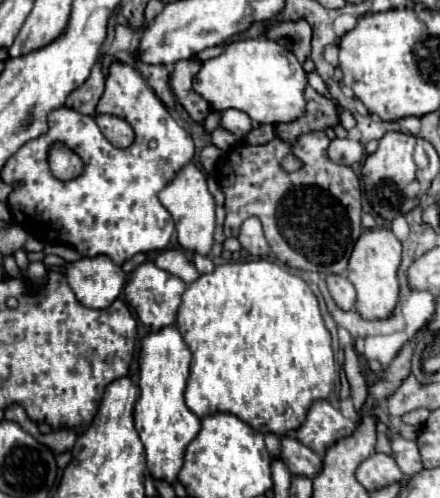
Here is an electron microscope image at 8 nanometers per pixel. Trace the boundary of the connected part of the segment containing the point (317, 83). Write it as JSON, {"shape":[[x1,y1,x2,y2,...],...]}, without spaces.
{"shape":[[314,71,314,73,308,73,308,83,320,93,320,95,324,95,326,99,332,99,332,95,330,95,330,91,328,91,328,87,326,87,326,83,320,79,320,75]]}

